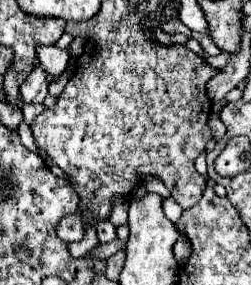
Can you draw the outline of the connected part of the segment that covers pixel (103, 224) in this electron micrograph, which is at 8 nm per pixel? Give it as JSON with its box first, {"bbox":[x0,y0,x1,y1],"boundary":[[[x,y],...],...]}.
{"bbox":[97,221,115,245],"boundary":[[[97,221],[97,239],[99,239],[99,245],[113,241],[115,239],[115,225],[111,221]]]}

